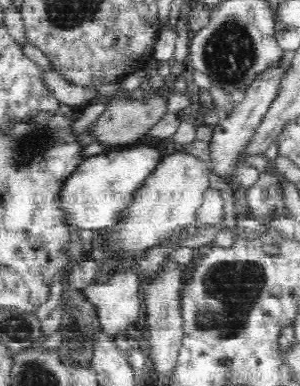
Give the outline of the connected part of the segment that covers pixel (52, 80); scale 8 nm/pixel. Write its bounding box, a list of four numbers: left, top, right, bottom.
[42,70,95,110]

